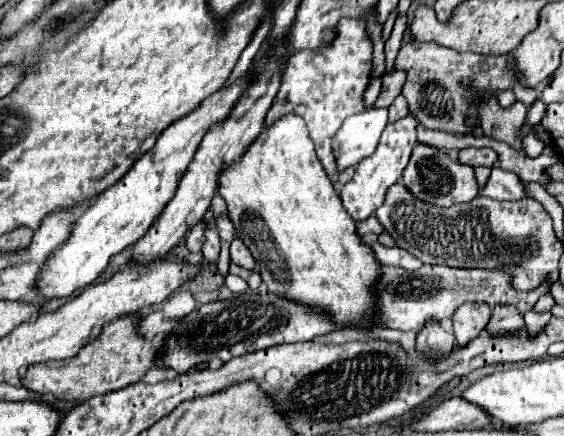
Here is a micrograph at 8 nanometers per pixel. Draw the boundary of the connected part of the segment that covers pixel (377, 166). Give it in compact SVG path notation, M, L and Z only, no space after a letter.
M408 116L408 118L394 122L394 124L388 124L380 136L376 152L372 156L364 158L356 166L352 180L342 186L340 198L342 198L346 212L352 216L352 220L360 222L360 220L370 218L374 214L374 210L384 202L386 190L400 180L400 176L408 164L408 156L412 154L412 148L416 144L416 124L418 122L414 120L414 116Z

